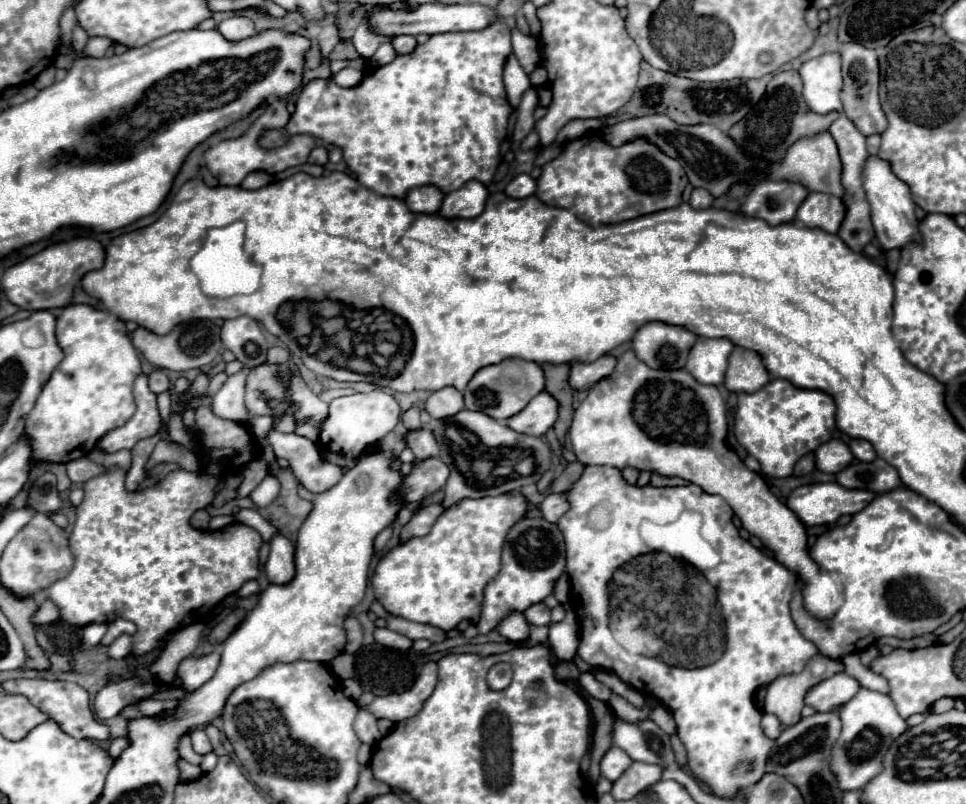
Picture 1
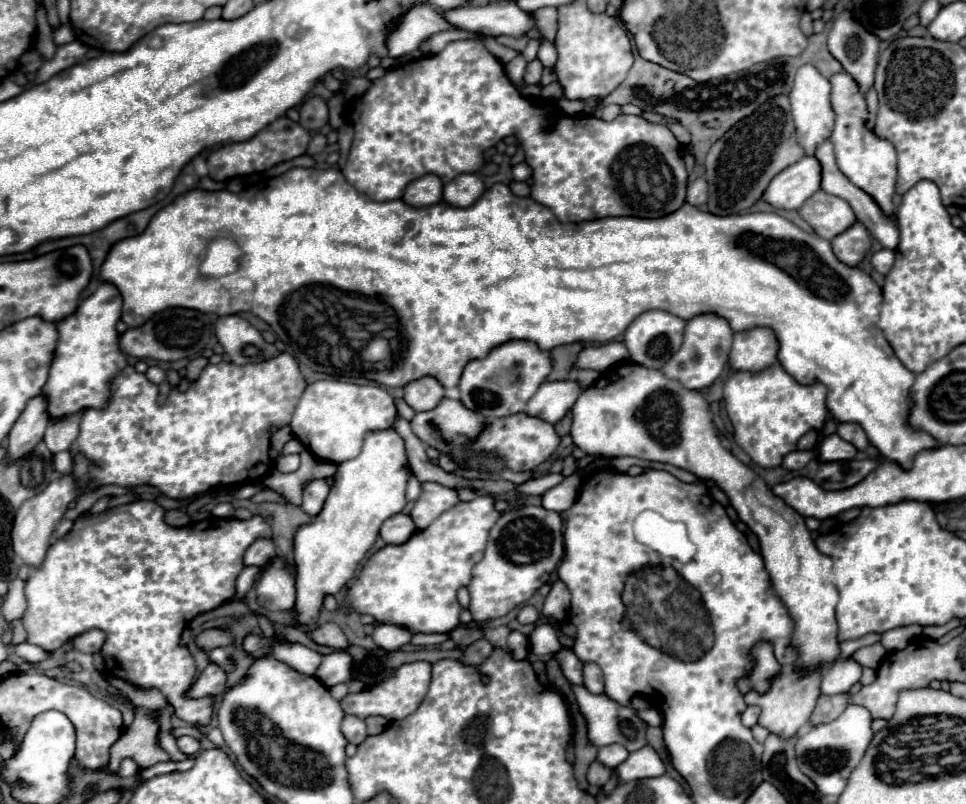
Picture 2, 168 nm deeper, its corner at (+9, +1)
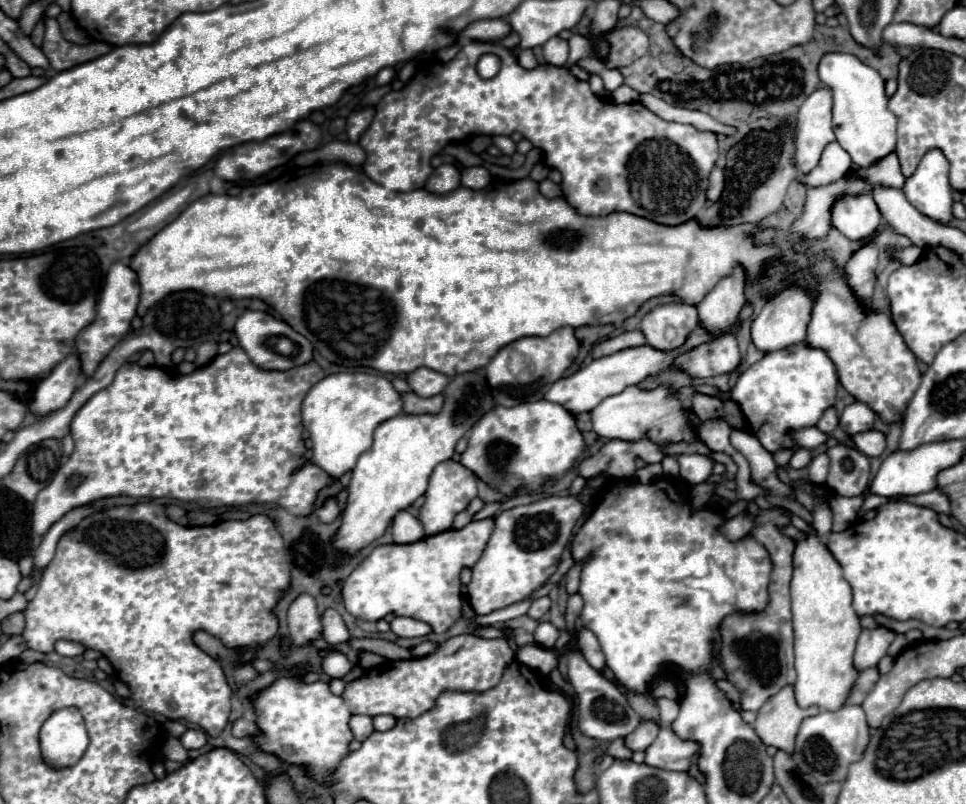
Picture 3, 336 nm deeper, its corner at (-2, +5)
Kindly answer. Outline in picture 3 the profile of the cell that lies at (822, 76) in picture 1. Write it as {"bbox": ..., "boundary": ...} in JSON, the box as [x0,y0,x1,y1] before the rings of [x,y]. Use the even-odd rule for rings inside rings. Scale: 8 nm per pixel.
{"bbox":[795,88,835,172],"boundary":[[[817,88],[799,108],[795,162],[801,172],[813,170],[819,162],[823,148],[835,142],[831,124],[831,102],[831,90]]]}

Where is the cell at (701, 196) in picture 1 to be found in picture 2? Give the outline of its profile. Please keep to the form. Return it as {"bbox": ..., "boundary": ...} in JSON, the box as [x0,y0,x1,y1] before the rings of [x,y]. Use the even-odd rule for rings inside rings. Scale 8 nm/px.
{"bbox":[686,178,708,206],"boundary":[[[696,178],[688,184],[688,198],[686,202],[692,206],[704,206],[708,200],[708,184],[704,178]]]}

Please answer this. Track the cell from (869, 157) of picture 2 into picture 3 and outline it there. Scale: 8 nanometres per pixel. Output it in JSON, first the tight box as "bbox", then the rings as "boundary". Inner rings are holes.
{"bbox":[819,54,897,168],"boundary":[[[825,54],[819,64],[821,82],[833,92],[833,130],[851,160],[869,168],[897,150],[897,118],[887,108],[883,78],[853,54]]]}

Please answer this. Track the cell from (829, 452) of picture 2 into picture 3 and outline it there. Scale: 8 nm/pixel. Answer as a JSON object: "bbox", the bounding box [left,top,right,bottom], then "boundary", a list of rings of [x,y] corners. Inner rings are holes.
{"bbox":[851,430,885,456],"boundary":[[[869,430],[867,434],[855,434],[851,436],[851,442],[867,456],[879,456],[885,450],[885,436],[877,430]]]}

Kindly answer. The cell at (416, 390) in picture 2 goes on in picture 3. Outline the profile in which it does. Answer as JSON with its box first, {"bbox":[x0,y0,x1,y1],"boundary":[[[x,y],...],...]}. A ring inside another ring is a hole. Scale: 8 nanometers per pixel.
{"bbox":[407,368,449,398],"boundary":[[[419,368],[411,374],[407,374],[407,382],[411,386],[411,390],[421,396],[421,398],[431,398],[435,394],[441,394],[447,384],[449,378],[445,374],[439,374],[435,370],[427,370],[427,368]]]}

